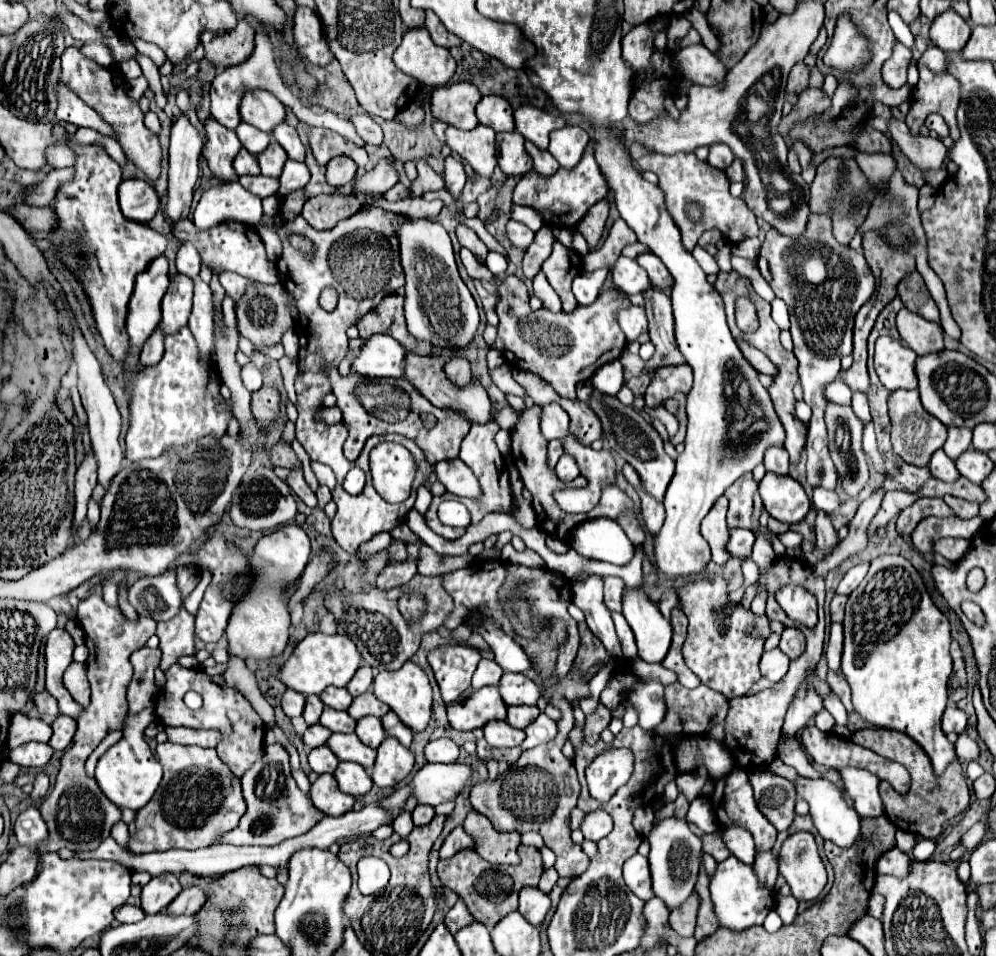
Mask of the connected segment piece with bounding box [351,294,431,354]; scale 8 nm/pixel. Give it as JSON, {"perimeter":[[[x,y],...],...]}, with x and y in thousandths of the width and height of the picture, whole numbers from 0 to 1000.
{"perimeter":[[[401,308],[387,310],[387,314],[374,326],[364,331],[364,351],[360,356],[352,356],[352,358],[358,358],[356,362],[360,364],[370,351],[377,351],[377,349],[397,349],[397,356],[401,356],[411,368],[417,368],[417,370],[431,370],[433,368],[433,360],[429,356],[419,356],[417,351],[411,351],[411,345],[407,339],[407,326],[405,326],[405,310],[401,310]]]}

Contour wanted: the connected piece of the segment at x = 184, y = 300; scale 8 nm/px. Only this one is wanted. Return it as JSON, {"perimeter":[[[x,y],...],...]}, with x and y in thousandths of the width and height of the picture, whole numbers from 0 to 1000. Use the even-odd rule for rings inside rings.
{"perimeter":[[[176,287],[162,316],[162,324],[164,324],[162,345],[166,349],[174,349],[188,339],[192,328],[192,312],[194,312],[192,291],[184,287]]]}

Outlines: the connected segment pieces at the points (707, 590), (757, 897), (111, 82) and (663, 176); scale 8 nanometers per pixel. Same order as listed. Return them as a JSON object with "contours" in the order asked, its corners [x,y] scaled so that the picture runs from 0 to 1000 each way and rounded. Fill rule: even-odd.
{"contours":[[[[724,603],[686,613],[682,619],[686,640],[692,646],[692,663],[686,674],[688,695],[706,715],[724,724],[728,730],[748,728],[764,709],[762,690],[766,674],[772,667],[770,644],[758,644],[754,638],[730,632],[730,609]]],[[[732,895],[730,900],[726,900],[720,906],[712,931],[714,931],[716,952],[722,960],[722,967],[728,969],[728,971],[740,973],[740,975],[748,973],[752,969],[766,967],[768,958],[776,952],[776,933],[760,921],[760,914],[756,912],[756,906],[746,904],[738,895]]],[[[69,48],[63,59],[61,59],[61,86],[73,94],[87,111],[91,111],[95,117],[99,117],[99,121],[109,128],[115,138],[117,138],[117,146],[126,159],[126,163],[138,174],[140,184],[148,186],[148,188],[158,188],[160,180],[162,180],[162,155],[160,155],[160,146],[158,140],[152,138],[146,130],[144,130],[144,117],[140,113],[140,107],[134,105],[128,98],[128,88],[126,84],[115,77],[111,71],[103,71],[99,69],[95,63],[89,63],[87,59],[83,59],[79,48]]],[[[660,160],[648,161],[640,167],[640,174],[654,178],[662,184],[662,197],[668,201],[670,218],[672,218],[676,230],[680,232],[680,236],[684,238],[686,257],[690,262],[696,262],[702,247],[708,241],[716,241],[716,238],[720,238],[736,255],[762,247],[762,234],[760,234],[758,224],[748,215],[748,211],[744,207],[736,207],[732,203],[732,188],[726,178],[714,176],[710,169],[704,169],[698,161],[678,161],[678,163],[664,163]],[[692,211],[702,211],[710,220],[710,232],[698,234],[688,226],[688,215]]]]}

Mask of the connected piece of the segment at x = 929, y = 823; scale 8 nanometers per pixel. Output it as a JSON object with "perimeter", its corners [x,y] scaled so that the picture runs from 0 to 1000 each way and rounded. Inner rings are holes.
{"perimeter":[[[870,762],[870,764],[858,766],[854,770],[854,774],[862,780],[868,780],[868,782],[881,787],[883,791],[889,791],[897,797],[907,799],[913,805],[915,824],[909,833],[905,833],[897,826],[896,822],[890,817],[885,817],[883,821],[883,829],[887,835],[887,841],[889,841],[889,851],[895,860],[899,858],[901,866],[905,866],[909,870],[917,870],[917,872],[927,874],[927,877],[941,877],[951,858],[957,858],[957,856],[961,856],[963,851],[967,851],[971,847],[975,833],[973,833],[973,822],[971,822],[971,816],[969,816],[969,808],[967,808],[962,795],[953,799],[947,816],[947,814],[937,812],[933,791],[911,768],[905,768],[901,764],[889,764],[889,762]]]}

